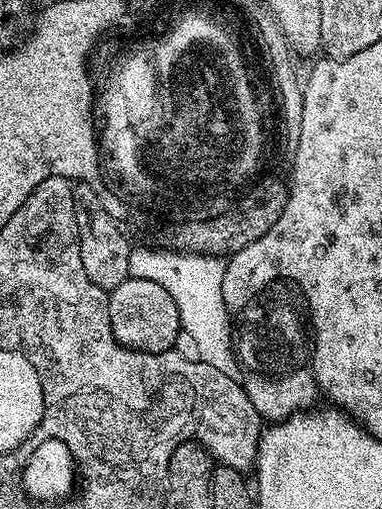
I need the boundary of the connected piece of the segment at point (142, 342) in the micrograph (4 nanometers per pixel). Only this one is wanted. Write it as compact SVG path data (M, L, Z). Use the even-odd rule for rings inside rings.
M128 277L114 290L108 291L111 332L119 344L139 352L162 354L174 349L176 337L182 328L179 320L179 308L171 295L155 284L155 280L139 280Z

